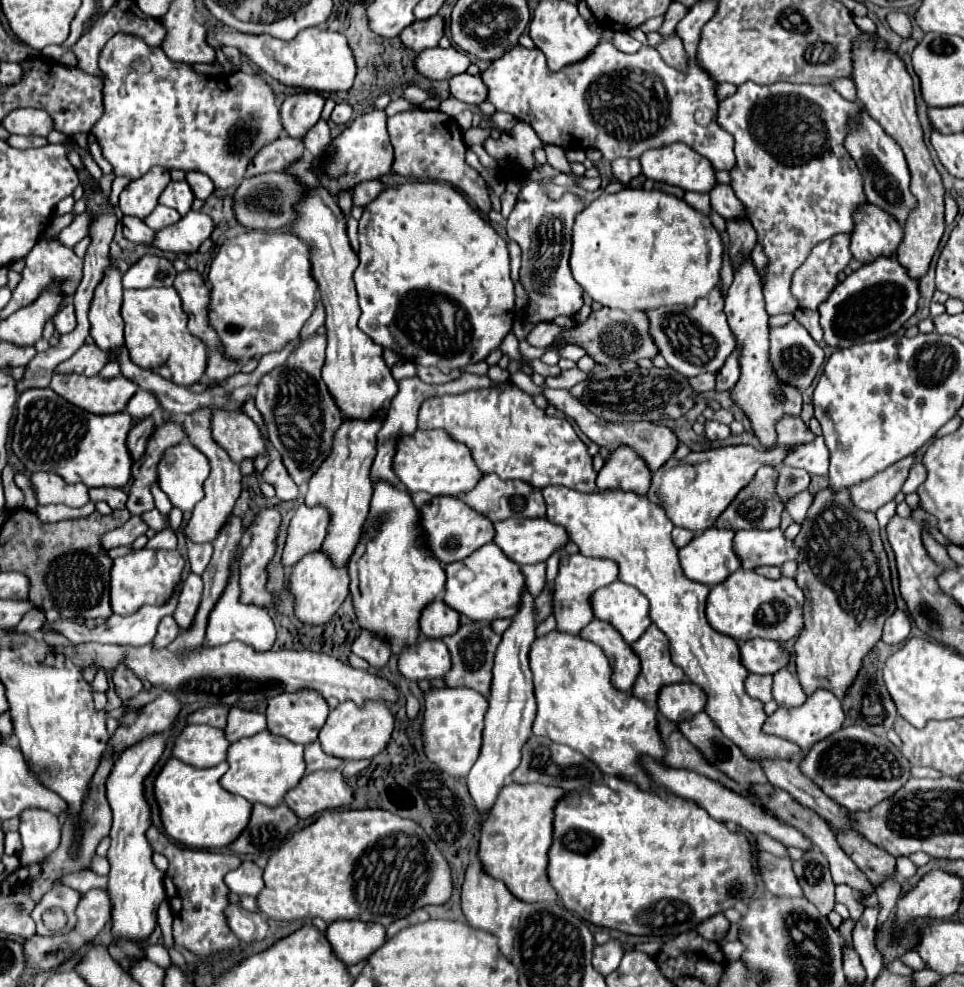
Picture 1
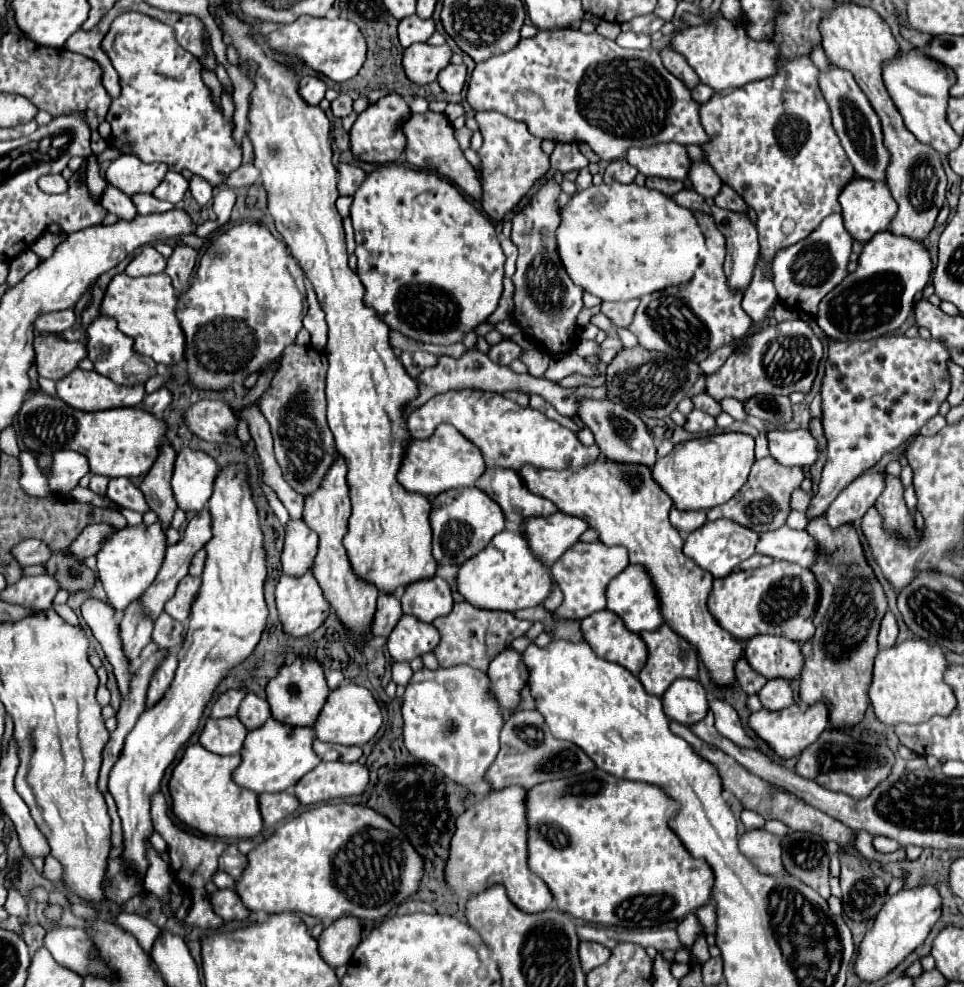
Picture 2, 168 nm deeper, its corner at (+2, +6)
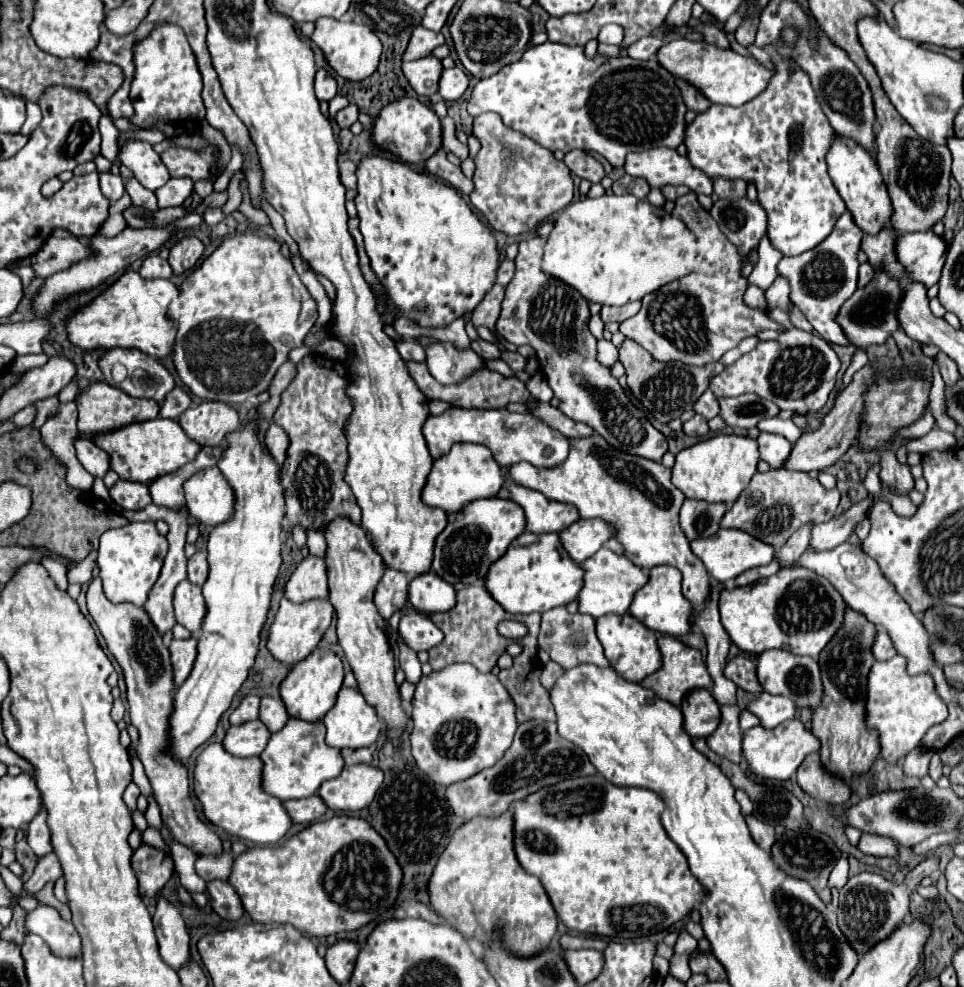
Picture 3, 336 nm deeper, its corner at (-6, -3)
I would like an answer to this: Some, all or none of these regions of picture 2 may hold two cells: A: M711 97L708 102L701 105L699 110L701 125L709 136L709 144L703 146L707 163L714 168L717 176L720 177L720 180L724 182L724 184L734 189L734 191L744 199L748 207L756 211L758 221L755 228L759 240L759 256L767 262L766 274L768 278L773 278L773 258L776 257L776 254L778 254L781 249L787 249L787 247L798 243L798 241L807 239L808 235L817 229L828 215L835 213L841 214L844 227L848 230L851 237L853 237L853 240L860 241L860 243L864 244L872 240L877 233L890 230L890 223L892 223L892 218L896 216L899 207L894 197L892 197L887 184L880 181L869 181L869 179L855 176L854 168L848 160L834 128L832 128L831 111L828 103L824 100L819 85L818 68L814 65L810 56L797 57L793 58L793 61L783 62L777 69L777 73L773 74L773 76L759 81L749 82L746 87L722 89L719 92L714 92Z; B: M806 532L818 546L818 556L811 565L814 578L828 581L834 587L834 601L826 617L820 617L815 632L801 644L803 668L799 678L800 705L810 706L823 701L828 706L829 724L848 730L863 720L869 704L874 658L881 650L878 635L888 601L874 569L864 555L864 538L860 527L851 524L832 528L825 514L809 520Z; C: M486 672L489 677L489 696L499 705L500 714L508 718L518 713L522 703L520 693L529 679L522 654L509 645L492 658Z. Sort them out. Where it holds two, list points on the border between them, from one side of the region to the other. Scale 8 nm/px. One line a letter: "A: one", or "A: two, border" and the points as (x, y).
A: two, border (855, 178), (839, 193), (838, 201), (841, 213)
B: one
C: one

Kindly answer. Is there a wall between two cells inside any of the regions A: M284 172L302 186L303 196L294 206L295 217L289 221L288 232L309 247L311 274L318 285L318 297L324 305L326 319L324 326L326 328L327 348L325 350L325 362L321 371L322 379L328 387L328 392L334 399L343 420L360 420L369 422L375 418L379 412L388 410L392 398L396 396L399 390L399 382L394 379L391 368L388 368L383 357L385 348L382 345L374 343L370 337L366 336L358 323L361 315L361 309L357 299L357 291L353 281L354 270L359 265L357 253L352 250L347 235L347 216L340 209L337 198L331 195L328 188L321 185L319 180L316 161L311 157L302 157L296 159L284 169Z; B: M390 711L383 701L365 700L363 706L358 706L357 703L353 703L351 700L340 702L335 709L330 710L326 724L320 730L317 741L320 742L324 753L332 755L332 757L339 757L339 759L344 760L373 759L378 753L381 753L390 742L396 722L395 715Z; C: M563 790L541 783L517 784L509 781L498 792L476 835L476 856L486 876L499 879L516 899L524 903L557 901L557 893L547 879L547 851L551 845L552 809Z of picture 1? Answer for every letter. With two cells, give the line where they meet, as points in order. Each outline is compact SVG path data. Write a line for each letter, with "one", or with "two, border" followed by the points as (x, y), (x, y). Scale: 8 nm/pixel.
A: one
B: one
C: one

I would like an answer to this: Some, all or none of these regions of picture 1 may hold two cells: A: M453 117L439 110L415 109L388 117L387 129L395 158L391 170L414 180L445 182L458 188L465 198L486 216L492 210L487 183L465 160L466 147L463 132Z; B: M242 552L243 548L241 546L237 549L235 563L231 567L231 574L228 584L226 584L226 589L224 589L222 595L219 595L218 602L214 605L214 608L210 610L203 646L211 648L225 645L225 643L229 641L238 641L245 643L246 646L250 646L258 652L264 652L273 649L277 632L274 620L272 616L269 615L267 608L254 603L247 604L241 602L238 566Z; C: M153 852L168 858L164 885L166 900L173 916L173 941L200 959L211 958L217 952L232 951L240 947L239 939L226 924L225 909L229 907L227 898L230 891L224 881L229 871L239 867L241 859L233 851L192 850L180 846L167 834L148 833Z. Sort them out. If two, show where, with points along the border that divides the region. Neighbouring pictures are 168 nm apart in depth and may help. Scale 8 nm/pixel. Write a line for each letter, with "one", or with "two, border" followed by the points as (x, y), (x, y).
A: one
B: one
C: one

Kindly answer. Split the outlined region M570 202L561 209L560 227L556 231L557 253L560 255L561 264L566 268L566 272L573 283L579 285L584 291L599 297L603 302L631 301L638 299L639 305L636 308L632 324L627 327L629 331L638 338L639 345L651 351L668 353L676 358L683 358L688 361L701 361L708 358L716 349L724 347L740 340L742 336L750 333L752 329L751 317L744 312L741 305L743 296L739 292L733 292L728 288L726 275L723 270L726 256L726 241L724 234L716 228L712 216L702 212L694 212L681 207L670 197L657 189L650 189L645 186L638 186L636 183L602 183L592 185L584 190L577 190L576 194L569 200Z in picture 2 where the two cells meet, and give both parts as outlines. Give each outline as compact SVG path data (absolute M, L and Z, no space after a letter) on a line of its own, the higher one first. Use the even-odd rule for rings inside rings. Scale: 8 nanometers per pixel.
M602 183L601 185L592 185L584 190L577 190L576 194L569 200L570 202L561 209L560 227L556 231L557 253L560 255L561 264L566 268L566 272L573 283L579 285L584 291L592 293L599 297L603 302L631 301L638 299L650 293L658 292L666 288L677 287L689 283L694 278L703 256L705 254L705 237L701 230L698 220L694 216L694 211L681 207L670 197L657 189L650 189L645 186L638 186L636 183Z
M696 211L694 216L698 220L705 237L705 254L694 278L689 283L642 296L639 300L638 308L636 308L632 324L627 329L638 338L639 345L648 350L668 353L673 357L695 361L700 364L701 361L704 361L710 354L714 353L716 349L733 342L736 343L742 336L750 333L752 321L741 305L741 301L743 301L742 294L733 292L728 288L726 275L723 270L726 256L724 234L716 228L712 216Z

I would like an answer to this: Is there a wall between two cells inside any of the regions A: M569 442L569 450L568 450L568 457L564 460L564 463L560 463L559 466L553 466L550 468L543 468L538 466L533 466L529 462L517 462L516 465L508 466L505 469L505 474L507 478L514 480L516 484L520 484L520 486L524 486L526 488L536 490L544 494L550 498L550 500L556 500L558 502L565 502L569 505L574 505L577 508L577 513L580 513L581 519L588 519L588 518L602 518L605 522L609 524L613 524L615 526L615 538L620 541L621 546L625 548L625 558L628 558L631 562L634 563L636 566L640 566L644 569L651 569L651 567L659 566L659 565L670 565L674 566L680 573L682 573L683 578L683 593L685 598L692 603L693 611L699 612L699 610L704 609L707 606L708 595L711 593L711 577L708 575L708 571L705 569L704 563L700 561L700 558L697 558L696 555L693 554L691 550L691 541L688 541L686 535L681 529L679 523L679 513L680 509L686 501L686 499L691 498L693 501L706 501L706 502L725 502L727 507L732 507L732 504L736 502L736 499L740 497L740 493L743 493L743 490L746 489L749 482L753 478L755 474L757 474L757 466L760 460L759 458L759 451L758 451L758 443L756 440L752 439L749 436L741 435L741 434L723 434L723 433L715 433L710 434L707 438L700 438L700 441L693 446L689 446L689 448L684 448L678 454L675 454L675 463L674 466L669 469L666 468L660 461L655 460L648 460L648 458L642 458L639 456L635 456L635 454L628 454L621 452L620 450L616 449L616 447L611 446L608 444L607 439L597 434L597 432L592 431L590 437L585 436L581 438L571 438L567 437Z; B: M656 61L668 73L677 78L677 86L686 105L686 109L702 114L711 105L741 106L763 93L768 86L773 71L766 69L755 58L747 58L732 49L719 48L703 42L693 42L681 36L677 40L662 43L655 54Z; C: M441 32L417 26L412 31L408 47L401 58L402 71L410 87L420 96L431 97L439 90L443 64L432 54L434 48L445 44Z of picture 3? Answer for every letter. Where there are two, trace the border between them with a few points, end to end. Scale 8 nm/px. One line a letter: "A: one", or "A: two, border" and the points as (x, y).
A: two, border (671, 469), (671, 482), (686, 498)
B: two, border (677, 79), (680, 78), (693, 85), (711, 104)
C: two, border (431, 54), (417, 59), (403, 61)

